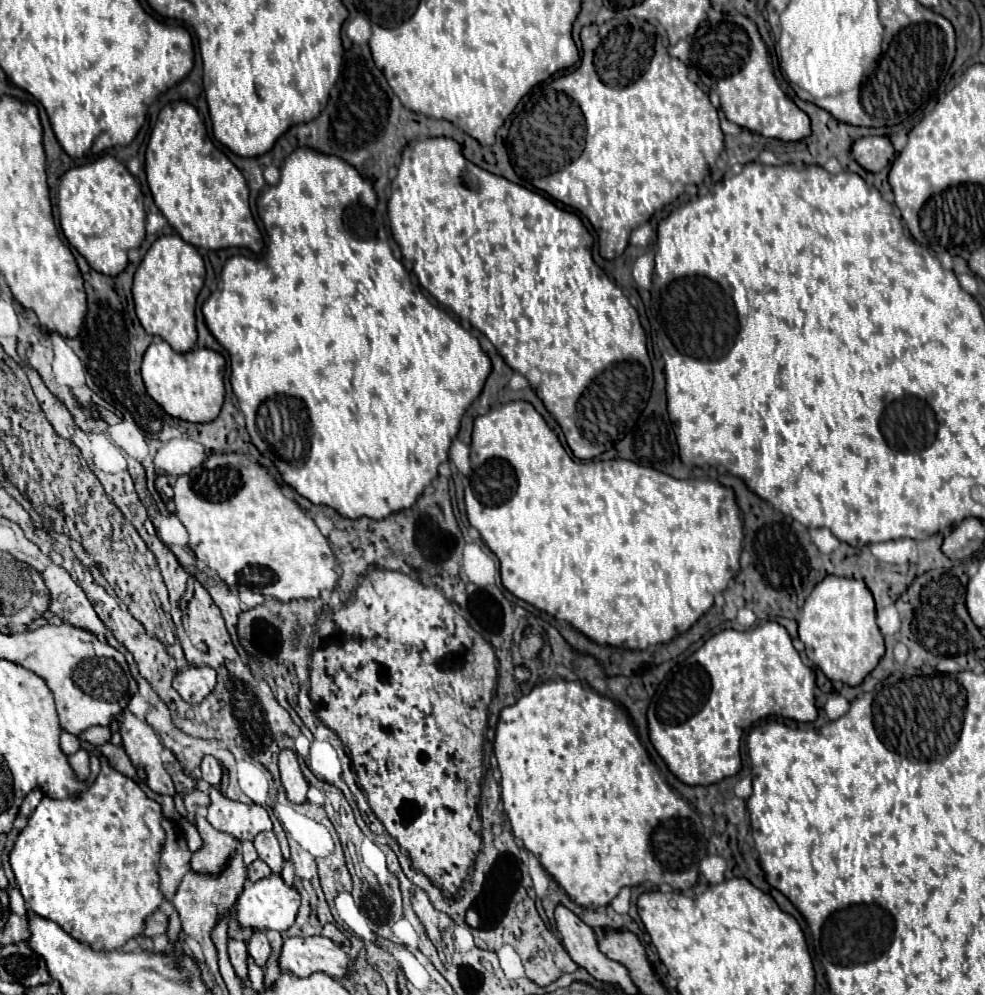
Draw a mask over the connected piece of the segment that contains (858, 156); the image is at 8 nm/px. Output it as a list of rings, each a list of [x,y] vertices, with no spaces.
[[[867,136],[867,138],[855,140],[855,144],[851,148],[851,154],[861,168],[865,168],[869,172],[879,172],[889,164],[895,150],[893,150],[889,138]]]

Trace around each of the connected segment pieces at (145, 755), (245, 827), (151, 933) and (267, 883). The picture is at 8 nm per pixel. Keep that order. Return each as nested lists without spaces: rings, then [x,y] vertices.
[[[123,710],[119,734],[121,734],[121,746],[127,752],[129,760],[135,766],[143,766],[145,772],[149,774],[149,788],[157,794],[173,796],[177,811],[182,817],[187,816],[183,799],[177,796],[178,793],[173,788],[171,776],[165,768],[163,746],[155,730],[145,720],[139,720],[129,710]]]
[[[215,788],[209,798],[211,804],[207,808],[207,822],[215,830],[227,832],[237,840],[253,840],[259,832],[271,830],[269,812],[263,806],[233,802]]]
[[[155,910],[155,912],[145,920],[143,936],[147,936],[147,938],[155,938],[155,936],[165,934],[165,930],[167,930],[167,920],[165,920],[165,916],[163,916],[159,910]]]
[[[271,876],[259,882],[245,882],[243,892],[237,898],[235,904],[235,914],[237,914],[237,922],[241,928],[251,928],[251,930],[277,930],[283,932],[287,930],[297,916],[297,908],[299,908],[299,894],[293,888],[287,888],[285,882],[281,880],[281,876]]]

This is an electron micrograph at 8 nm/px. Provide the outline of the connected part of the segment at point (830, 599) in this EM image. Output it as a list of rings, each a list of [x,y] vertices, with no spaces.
[[[827,576],[825,580],[821,580],[813,588],[813,592],[807,596],[797,624],[799,624],[799,638],[805,644],[807,658],[815,666],[819,666],[821,672],[829,680],[837,680],[847,686],[859,686],[863,682],[863,678],[879,664],[879,660],[885,654],[883,634],[881,634],[879,626],[875,624],[875,602],[863,580],[839,578],[839,576]]]

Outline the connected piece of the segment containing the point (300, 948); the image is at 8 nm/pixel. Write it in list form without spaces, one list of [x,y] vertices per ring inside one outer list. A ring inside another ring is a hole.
[[[325,936],[287,938],[283,942],[281,954],[277,958],[277,964],[281,966],[283,972],[293,972],[295,976],[309,976],[313,972],[325,972],[325,974],[337,978],[337,976],[343,976],[345,974],[347,964],[349,964],[349,956],[347,956],[347,952],[341,946],[337,946],[335,942],[331,942]]]

